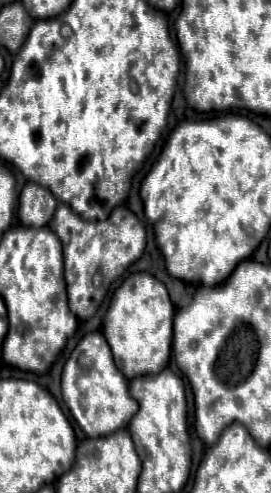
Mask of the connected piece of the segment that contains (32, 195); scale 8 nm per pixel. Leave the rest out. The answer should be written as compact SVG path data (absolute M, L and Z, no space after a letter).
M26 184L20 194L18 218L24 226L46 226L56 210L56 200L50 190L38 184Z

